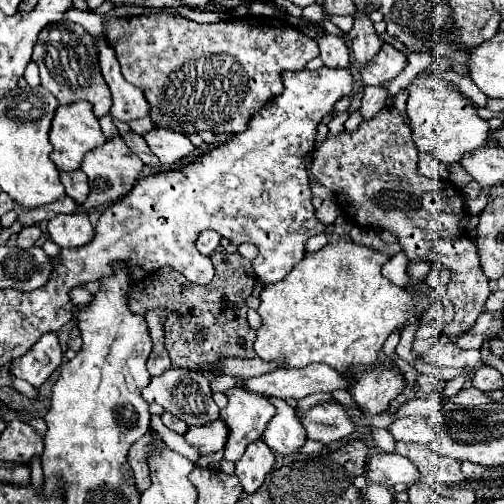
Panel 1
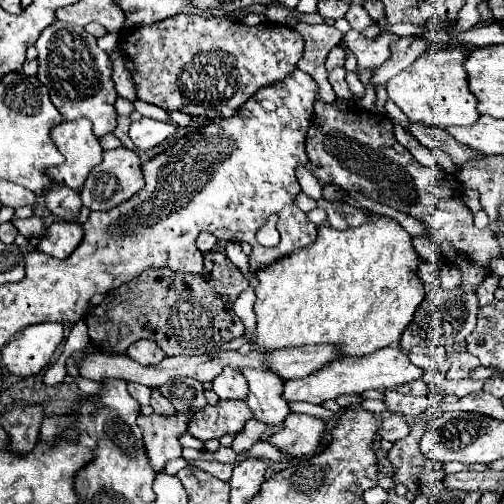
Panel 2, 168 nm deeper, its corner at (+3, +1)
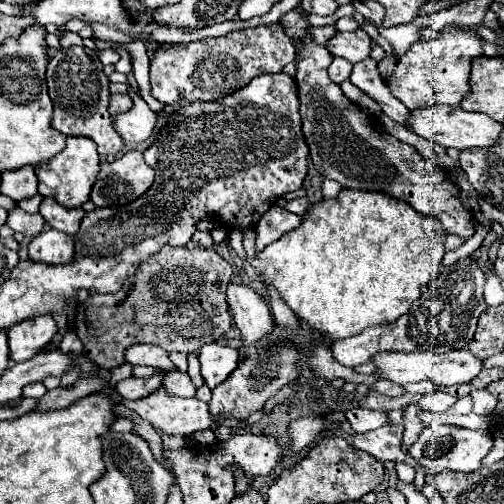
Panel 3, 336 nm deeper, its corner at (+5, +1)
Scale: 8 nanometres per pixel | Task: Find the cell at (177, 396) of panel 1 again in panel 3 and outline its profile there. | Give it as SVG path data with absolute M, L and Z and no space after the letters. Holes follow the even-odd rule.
M185 372L165 374L163 376L163 386L175 396L183 396L183 398L195 396L195 386L193 386L193 382L189 380L189 376Z

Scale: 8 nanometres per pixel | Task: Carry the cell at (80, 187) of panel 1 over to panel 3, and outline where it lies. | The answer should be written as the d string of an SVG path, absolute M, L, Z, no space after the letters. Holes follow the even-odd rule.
M45 198L41 202L41 208L39 208L41 216L45 218L45 222L53 228L53 230L59 230L59 232L65 232L65 234L75 234L79 230L79 224L81 224L81 218L83 218L83 210L81 208L75 208L75 210L69 210L69 208L63 208L59 206L53 198Z

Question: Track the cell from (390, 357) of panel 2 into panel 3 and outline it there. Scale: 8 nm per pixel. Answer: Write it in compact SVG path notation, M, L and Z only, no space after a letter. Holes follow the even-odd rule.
M451 350L449 354L435 354L435 352L381 352L373 358L373 364L379 368L381 378L393 380L397 384L409 384L409 382L421 382L421 380L433 380L435 386L453 386L453 384L465 384L471 382L481 370L483 360L475 358L471 350Z

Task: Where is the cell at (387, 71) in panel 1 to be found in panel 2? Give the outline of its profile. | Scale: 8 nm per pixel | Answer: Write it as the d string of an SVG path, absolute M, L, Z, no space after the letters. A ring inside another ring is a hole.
M349 30L343 40L349 46L349 50L357 56L357 62L363 70L375 70L379 68L383 62L387 62L387 58L391 56L389 44L391 44L393 34L385 34L385 36L377 36L377 38L367 38L357 30Z

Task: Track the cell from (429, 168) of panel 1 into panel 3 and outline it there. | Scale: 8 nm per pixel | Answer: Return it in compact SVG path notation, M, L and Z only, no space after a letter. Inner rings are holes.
M333 58L331 66L329 66L329 78L335 84L341 84L349 78L349 74L351 74L351 62L347 62L345 58Z

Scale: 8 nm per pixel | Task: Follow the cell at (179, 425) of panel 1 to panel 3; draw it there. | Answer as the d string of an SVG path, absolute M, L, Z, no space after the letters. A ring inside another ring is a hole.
M155 374L155 376L149 376L149 378L135 378L135 376L131 376L131 378L121 380L115 386L115 390L127 400L139 400L139 398L149 396L159 386L161 386L161 374Z

